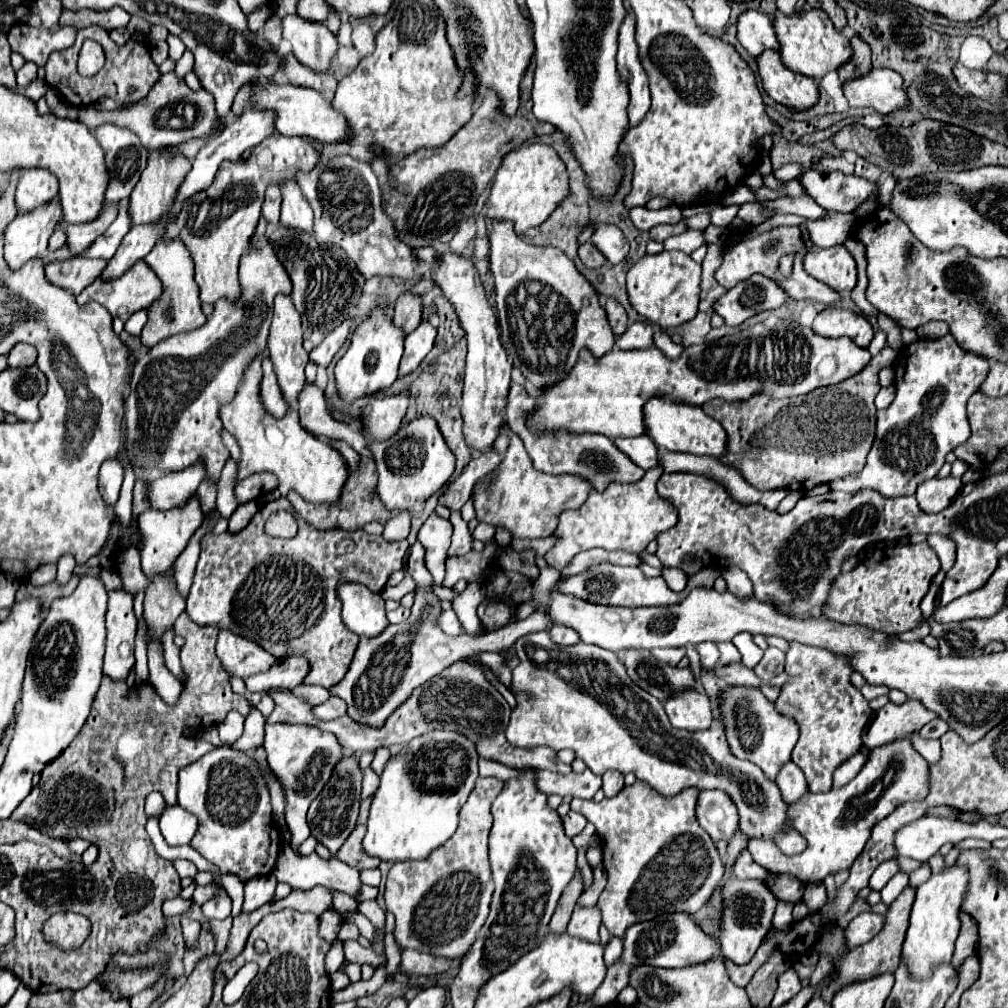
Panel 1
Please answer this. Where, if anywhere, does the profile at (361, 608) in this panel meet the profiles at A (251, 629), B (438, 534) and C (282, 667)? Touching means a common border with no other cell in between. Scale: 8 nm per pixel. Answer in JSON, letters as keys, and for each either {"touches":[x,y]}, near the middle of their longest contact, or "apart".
{"A":{"touches":[341,602]},"B":"apart","C":"apart"}

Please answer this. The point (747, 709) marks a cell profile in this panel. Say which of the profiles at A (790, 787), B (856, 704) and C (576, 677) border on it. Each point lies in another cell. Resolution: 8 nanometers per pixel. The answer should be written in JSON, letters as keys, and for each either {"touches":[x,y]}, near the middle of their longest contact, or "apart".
{"A":{"touches":[780,769]},"B":{"touches":[794,722]},"C":{"touches":[744,759]}}

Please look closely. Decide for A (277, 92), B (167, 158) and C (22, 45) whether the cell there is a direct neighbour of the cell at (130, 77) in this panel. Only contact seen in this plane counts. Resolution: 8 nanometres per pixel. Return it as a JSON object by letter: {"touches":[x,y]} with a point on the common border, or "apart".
{"A":"apart","B":"apart","C":{"touches":[61,49]}}

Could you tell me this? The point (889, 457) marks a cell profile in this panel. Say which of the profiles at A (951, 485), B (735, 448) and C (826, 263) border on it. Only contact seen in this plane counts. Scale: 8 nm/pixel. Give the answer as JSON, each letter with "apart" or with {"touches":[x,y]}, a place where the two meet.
{"A":{"touches":[922,483]},"B":{"touches":[866,455]},"C":"apart"}

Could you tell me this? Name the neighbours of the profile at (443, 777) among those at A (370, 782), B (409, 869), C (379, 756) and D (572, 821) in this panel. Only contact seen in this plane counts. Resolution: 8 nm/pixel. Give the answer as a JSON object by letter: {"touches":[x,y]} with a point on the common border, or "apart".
{"A":{"touches":[377,786]},"B":{"touches":[450,837]},"C":{"touches":[385,764]},"D":"apart"}

